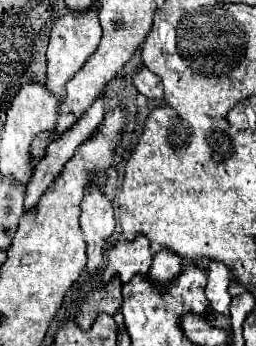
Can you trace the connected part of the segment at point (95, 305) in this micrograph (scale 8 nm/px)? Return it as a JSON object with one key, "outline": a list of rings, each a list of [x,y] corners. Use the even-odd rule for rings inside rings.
{"outline":[[[114,276],[106,286],[88,292],[88,296],[82,302],[82,310],[78,312],[78,326],[82,330],[90,330],[100,312],[116,314],[120,306],[122,306],[122,282],[118,280],[118,276]]]}

